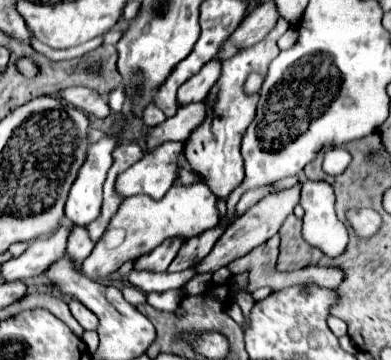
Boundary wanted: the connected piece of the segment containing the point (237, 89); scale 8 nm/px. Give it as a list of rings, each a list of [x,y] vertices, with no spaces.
[[[280,20],[276,24],[276,28],[262,42],[258,42],[250,48],[238,50],[230,60],[222,62],[222,76],[216,84],[218,86],[218,98],[212,106],[212,114],[186,140],[184,156],[188,160],[190,170],[196,172],[196,176],[214,192],[214,196],[218,200],[228,200],[230,192],[234,192],[234,188],[238,188],[238,184],[242,184],[242,180],[244,180],[242,154],[240,154],[242,132],[246,132],[246,128],[250,126],[250,120],[254,120],[254,112],[256,112],[256,104],[258,104],[258,96],[244,92],[246,78],[248,78],[250,72],[262,72],[260,68],[268,68],[268,64],[280,52],[276,42],[288,28],[290,28],[288,22]]]

